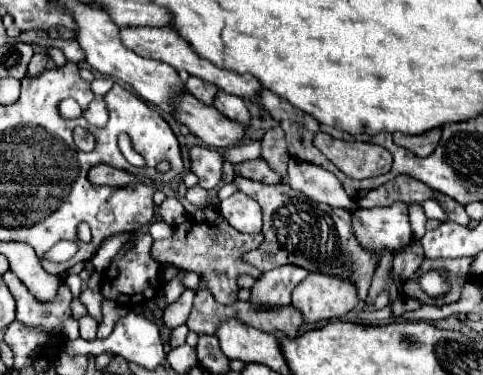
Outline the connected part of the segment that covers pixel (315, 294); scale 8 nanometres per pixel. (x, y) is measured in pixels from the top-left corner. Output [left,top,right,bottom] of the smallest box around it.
[293,273,357,323]

